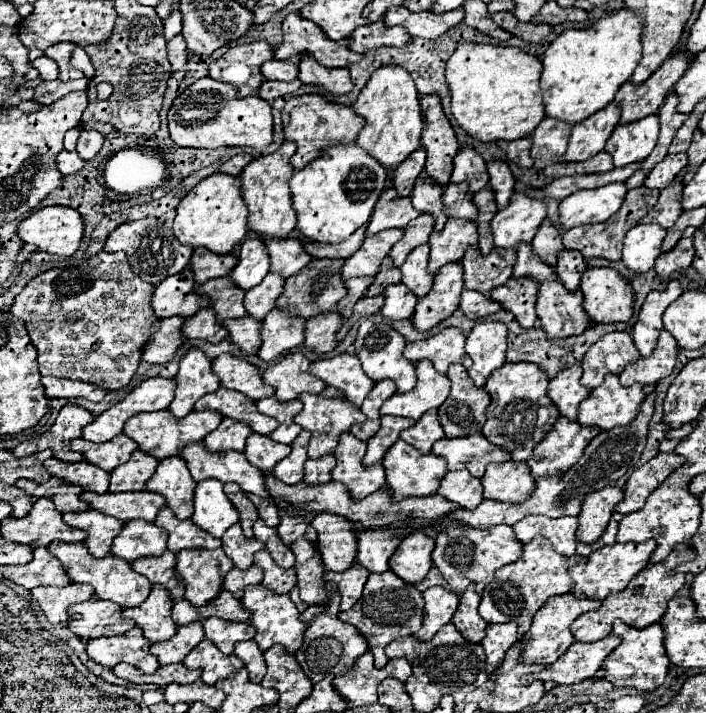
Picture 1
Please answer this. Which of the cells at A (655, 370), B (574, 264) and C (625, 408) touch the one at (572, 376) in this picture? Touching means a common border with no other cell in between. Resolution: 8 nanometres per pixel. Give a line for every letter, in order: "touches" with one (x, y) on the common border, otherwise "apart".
A: apart
B: apart
C: touches (580, 403)

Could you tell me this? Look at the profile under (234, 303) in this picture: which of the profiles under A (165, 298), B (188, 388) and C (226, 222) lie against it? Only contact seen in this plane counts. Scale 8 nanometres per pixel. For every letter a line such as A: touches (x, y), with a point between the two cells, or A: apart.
A: touches (203, 293)
B: apart
C: apart

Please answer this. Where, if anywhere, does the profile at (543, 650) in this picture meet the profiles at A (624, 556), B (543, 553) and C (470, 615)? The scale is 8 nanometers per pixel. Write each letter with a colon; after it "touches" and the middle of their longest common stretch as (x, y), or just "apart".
A: touches (585, 597)
B: touches (540, 608)
C: apart

